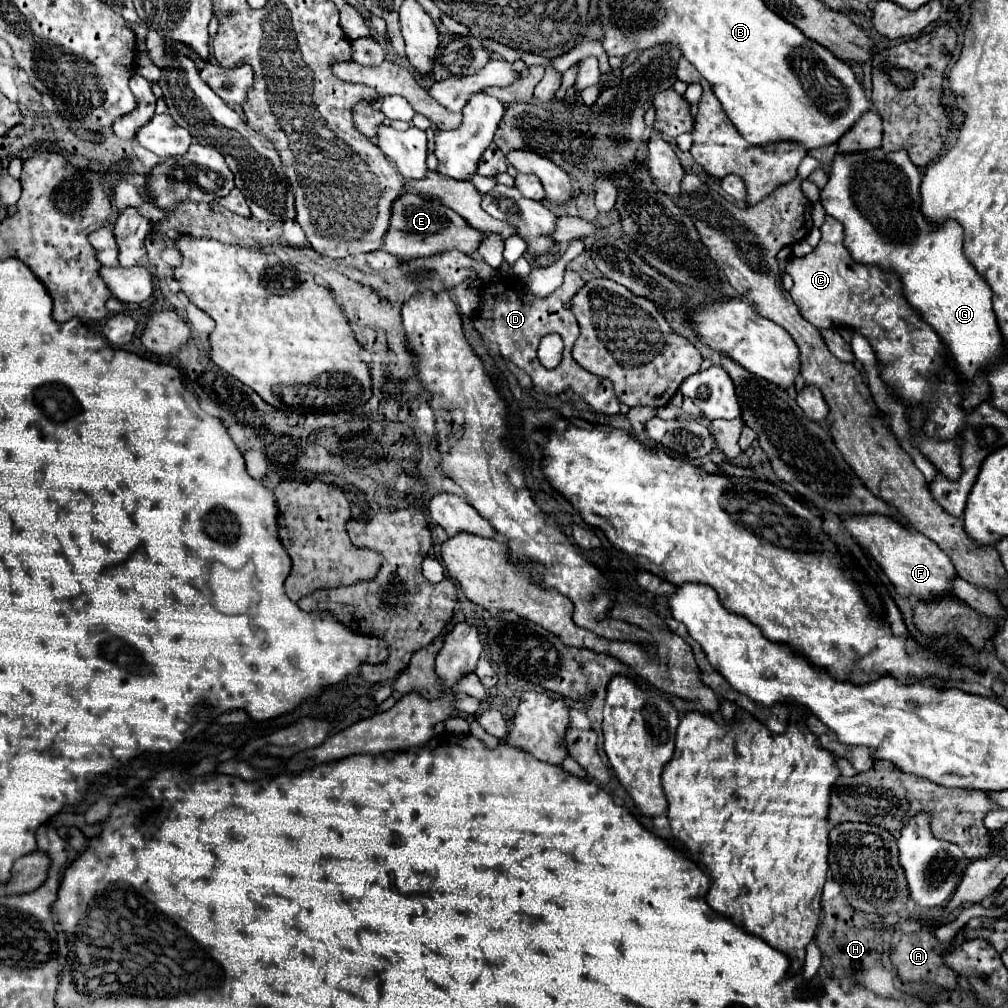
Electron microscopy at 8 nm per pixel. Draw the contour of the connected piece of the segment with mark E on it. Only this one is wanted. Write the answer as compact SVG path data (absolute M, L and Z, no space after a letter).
M402 192L400 198L396 198L392 204L390 230L386 232L380 250L394 254L398 258L404 258L404 260L432 256L432 254L438 254L444 250L454 250L454 248L464 254L472 254L478 248L480 238L482 238L482 232L468 226L468 222L464 222L464 218L460 218L448 206L428 200L424 196L420 198L420 194Z

